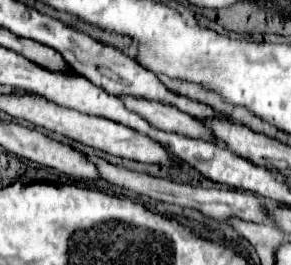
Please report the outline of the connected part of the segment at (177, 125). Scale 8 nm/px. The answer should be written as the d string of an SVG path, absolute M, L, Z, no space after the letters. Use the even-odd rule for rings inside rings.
M125 95L121 99L129 105L131 111L145 117L157 129L217 143L217 139L211 135L209 129L205 129L201 123L197 123L187 113L181 113L173 105L163 105L163 101L149 101L149 99L143 99L143 97L133 97L133 95Z

